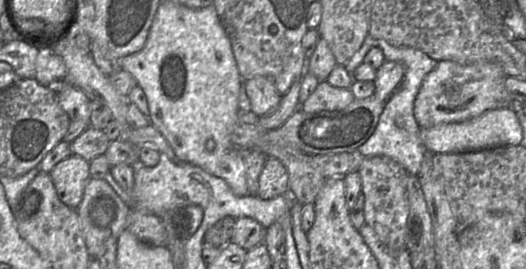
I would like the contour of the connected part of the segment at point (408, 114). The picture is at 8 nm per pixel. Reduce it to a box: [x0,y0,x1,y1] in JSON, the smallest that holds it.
[357,40,438,178]

